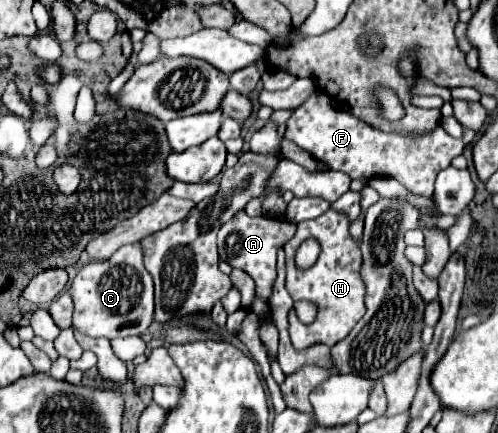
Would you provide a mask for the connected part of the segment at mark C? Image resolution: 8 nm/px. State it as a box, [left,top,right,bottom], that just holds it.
[69,243,153,337]

